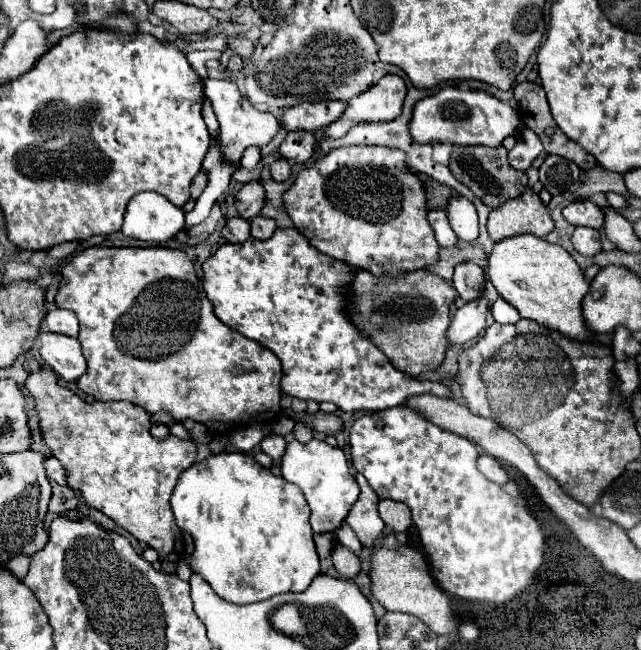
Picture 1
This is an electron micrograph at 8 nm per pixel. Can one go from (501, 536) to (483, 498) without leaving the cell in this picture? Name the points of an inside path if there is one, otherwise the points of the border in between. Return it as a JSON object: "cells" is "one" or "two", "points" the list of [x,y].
{"cells":"one","points":[[490,517]]}

